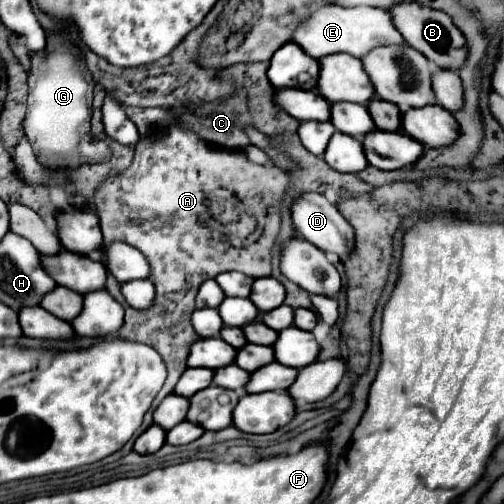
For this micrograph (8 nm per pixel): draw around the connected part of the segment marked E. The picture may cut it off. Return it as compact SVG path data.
M327 5L319 9L307 23L295 29L295 43L315 59L323 59L335 53L349 53L363 59L369 51L385 45L405 45L403 35L399 35L389 11L375 7L353 7L345 9L339 5Z

